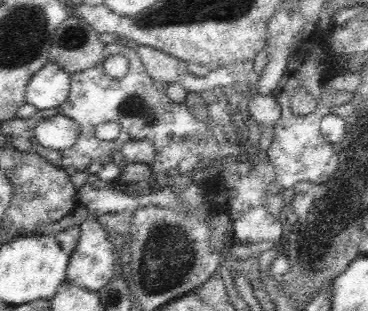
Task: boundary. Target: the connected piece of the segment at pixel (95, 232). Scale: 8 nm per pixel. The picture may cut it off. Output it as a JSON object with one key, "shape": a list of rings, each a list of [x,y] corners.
{"shape":[[[88,219],[79,225],[80,235],[74,251],[69,255],[68,269],[65,282],[86,291],[100,292],[114,275],[114,243],[108,237],[107,228],[90,223]]]}

